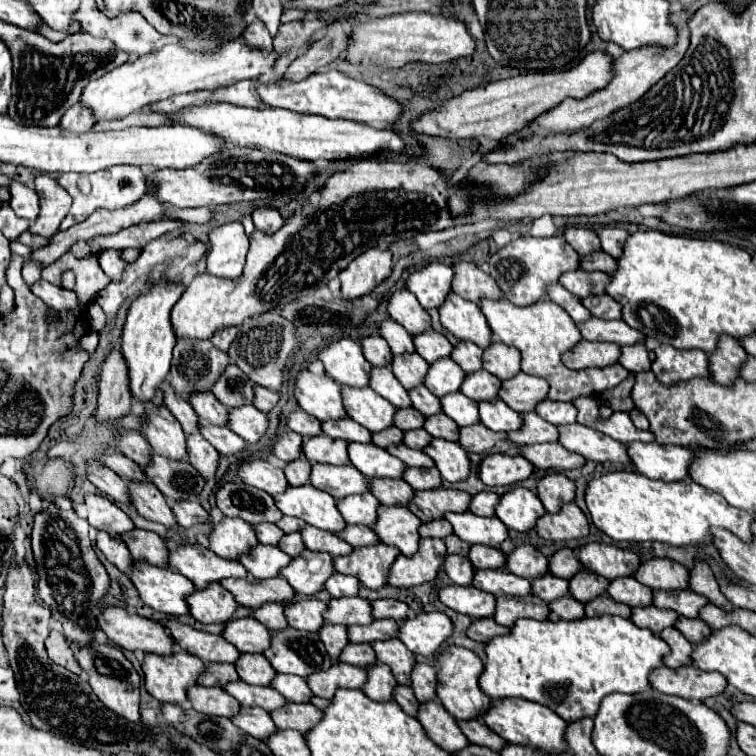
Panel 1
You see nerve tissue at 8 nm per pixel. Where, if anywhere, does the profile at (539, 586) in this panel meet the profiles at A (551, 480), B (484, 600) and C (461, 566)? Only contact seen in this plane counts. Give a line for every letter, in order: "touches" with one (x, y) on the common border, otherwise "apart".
A: apart
B: apart
C: apart

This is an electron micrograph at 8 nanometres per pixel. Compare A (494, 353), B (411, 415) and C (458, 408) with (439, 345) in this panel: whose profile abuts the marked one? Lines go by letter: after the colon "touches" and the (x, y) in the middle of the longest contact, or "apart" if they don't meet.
A: apart
B: apart
C: apart

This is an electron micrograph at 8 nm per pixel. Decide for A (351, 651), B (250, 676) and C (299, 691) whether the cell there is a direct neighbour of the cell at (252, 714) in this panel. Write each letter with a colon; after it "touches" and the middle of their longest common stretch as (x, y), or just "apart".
A: apart
B: apart
C: apart

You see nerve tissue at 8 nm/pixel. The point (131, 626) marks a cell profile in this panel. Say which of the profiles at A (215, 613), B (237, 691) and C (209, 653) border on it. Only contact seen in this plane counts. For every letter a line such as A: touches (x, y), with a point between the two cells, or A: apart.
A: apart
B: apart
C: touches (168, 631)

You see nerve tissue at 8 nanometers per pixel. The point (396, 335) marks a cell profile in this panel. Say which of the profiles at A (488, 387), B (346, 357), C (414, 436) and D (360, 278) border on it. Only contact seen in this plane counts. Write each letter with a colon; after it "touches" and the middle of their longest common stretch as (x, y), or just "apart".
A: apart
B: apart
C: apart
D: apart

